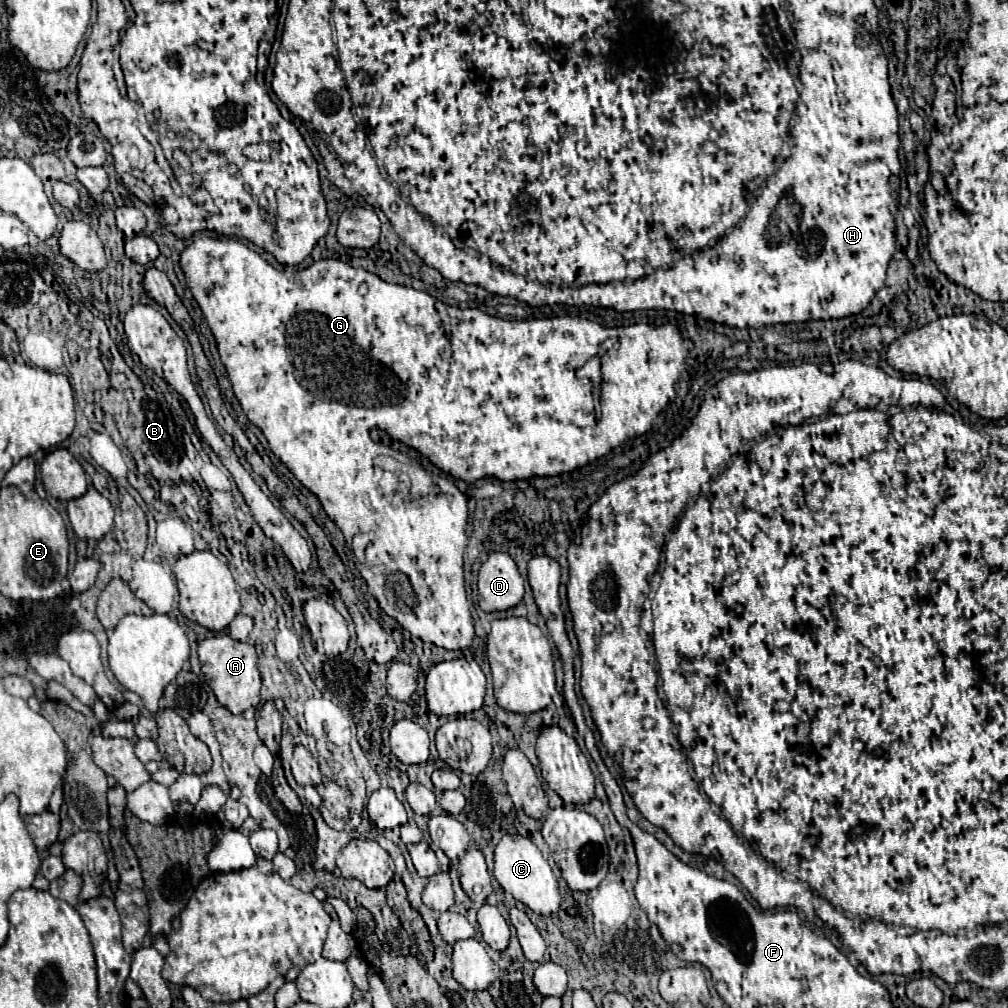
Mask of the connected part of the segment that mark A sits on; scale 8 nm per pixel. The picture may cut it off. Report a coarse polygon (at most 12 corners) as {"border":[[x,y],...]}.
{"border":[[228,634],[198,644],[202,674],[232,714],[260,704],[258,656]]}

